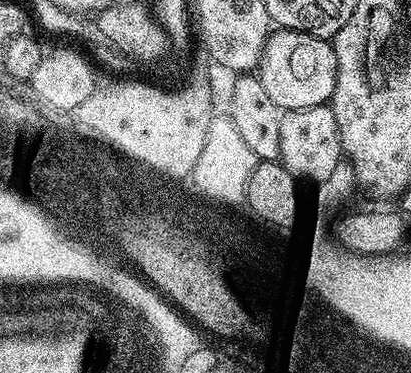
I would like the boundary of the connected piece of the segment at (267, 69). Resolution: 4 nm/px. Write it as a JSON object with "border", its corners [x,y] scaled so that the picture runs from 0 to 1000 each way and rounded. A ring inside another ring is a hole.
{"border":[[[674,75],[657,83],[652,123],[635,150],[630,209],[640,220],[640,241],[650,241],[650,263],[693,300],[798,282],[820,220],[815,134],[800,107],[706,75]]]}

